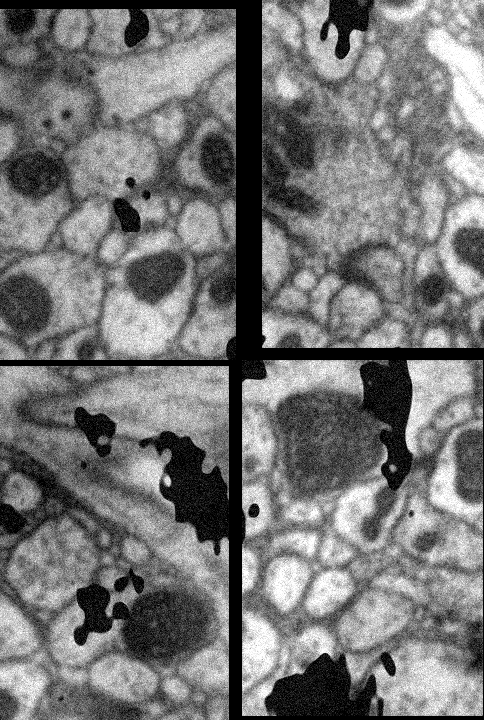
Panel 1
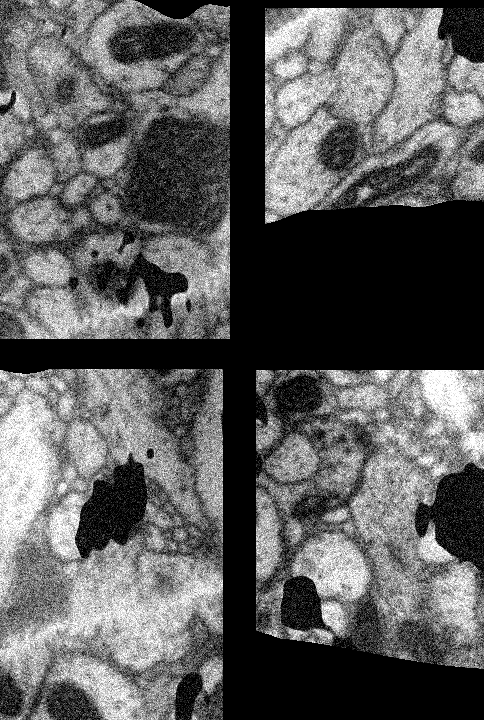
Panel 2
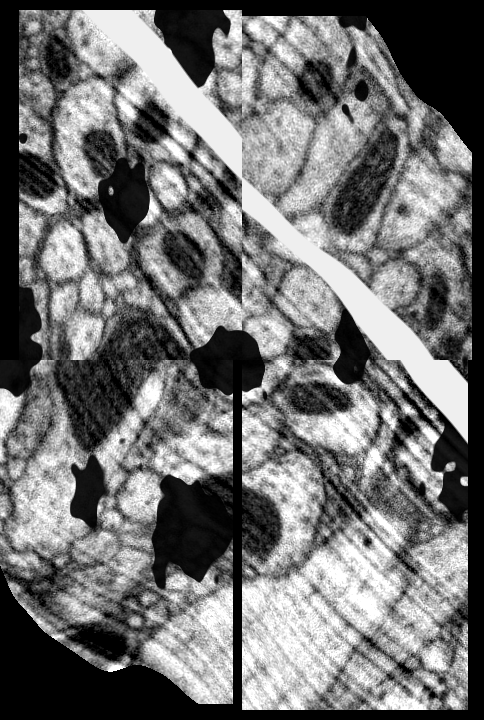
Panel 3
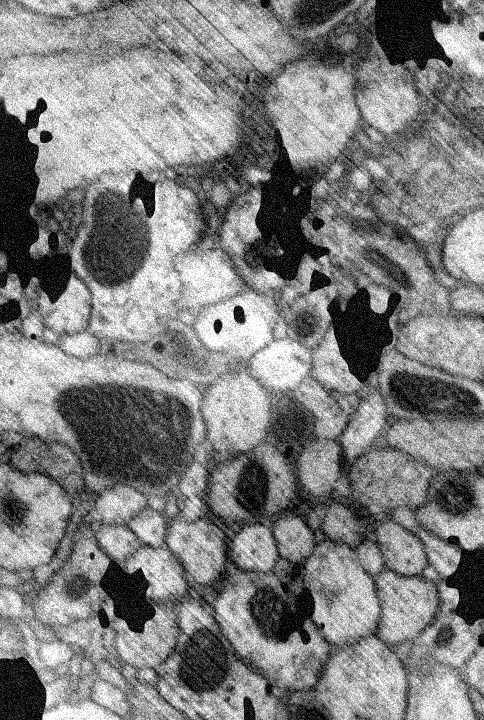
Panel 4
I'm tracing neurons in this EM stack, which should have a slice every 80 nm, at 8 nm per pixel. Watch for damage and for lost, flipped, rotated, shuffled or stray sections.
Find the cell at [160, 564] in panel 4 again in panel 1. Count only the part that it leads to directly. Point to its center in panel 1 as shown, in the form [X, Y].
[333, 588]

